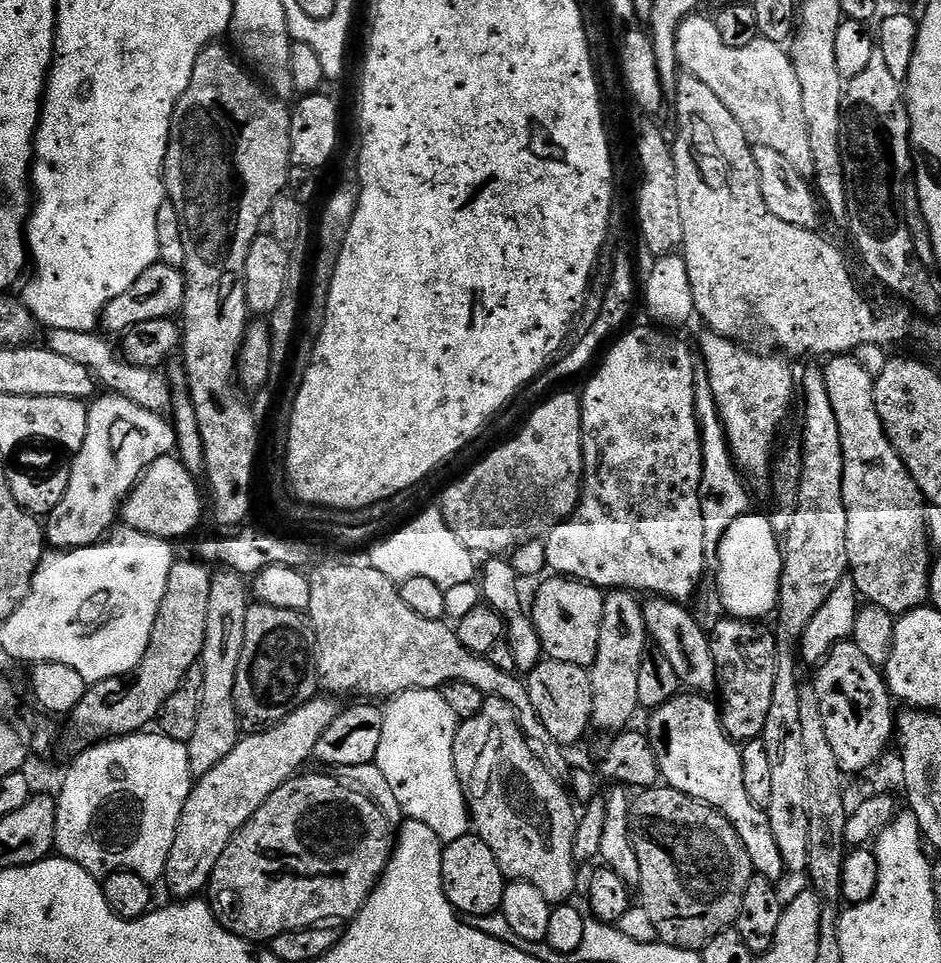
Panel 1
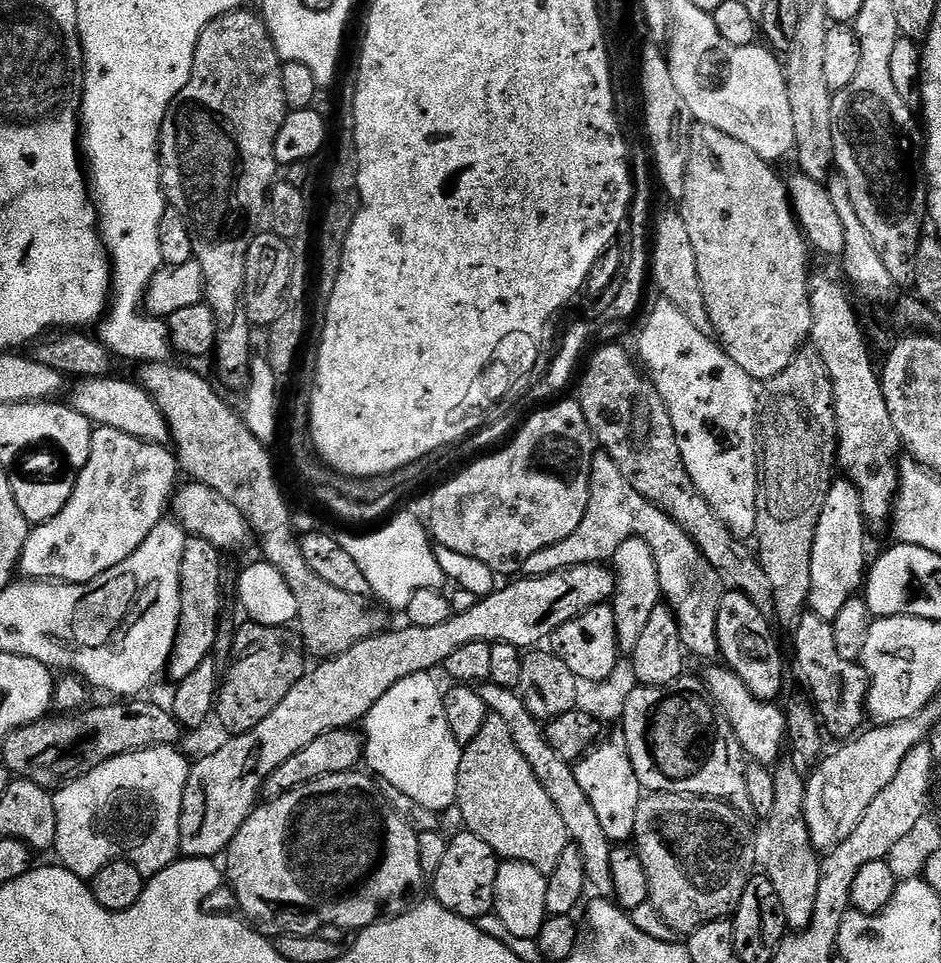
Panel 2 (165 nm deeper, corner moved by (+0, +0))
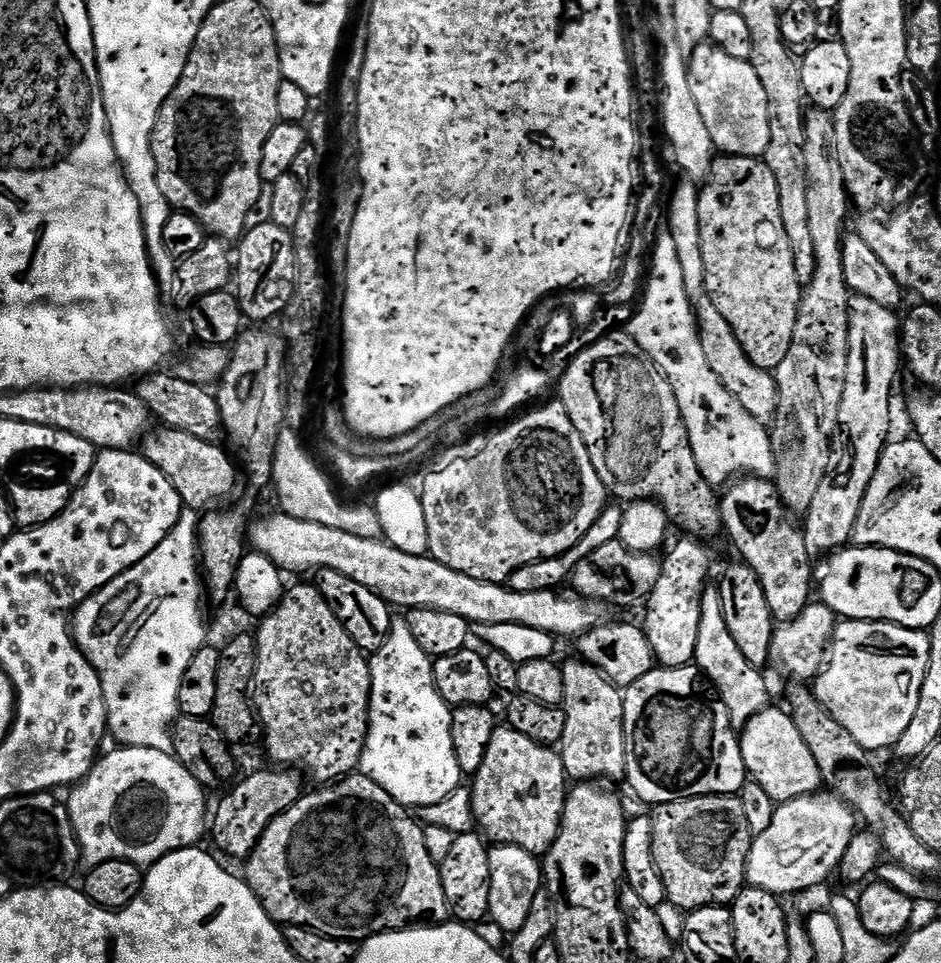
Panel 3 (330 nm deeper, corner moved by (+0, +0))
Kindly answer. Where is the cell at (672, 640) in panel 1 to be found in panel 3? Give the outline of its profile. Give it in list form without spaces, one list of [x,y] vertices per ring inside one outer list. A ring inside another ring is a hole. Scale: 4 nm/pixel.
[[[783,707],[780,708],[763,708],[739,733],[742,758],[751,783],[762,786],[762,790],[766,790],[766,794],[770,794],[777,805],[819,793],[822,788],[814,754],[810,754],[802,734],[798,734],[798,726],[794,726],[791,715]]]

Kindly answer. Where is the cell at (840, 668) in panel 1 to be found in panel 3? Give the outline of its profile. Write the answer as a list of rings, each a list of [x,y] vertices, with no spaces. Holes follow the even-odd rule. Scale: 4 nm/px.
[[[768,478],[737,479],[719,497],[719,501],[720,523],[723,531],[726,536],[728,532],[733,546],[740,551],[739,559],[747,564],[750,570],[754,570],[754,574],[762,586],[762,594],[766,594],[766,606],[770,606],[770,614],[773,621],[777,625],[792,623],[806,610],[814,596],[814,572],[812,576],[814,558],[806,550],[806,542],[804,541],[801,525],[792,521],[795,519],[785,508],[784,501],[780,499],[776,491],[775,483]]]

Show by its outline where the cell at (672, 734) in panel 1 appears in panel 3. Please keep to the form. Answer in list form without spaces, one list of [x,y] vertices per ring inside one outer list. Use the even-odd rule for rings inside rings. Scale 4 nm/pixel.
[[[653,667],[638,682],[623,689],[626,730],[626,784],[649,806],[673,804],[676,800],[699,796],[734,796],[750,777],[740,749],[740,737],[732,727],[728,707],[715,695],[704,693],[706,680],[699,668]]]

